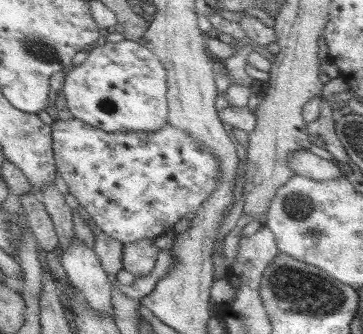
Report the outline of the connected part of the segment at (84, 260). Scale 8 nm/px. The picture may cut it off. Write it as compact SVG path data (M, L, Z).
M73 237L60 262L67 273L65 280L79 289L90 307L112 317L112 284L106 270L101 268L94 248Z

